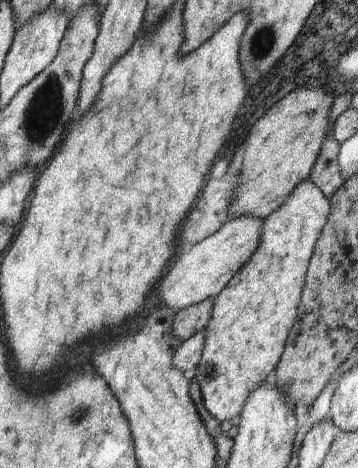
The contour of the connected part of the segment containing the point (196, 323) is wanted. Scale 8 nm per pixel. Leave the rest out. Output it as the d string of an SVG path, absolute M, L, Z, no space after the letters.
M213 297L175 312L171 323L171 334L175 339L184 341L197 331L204 330L211 316Z

